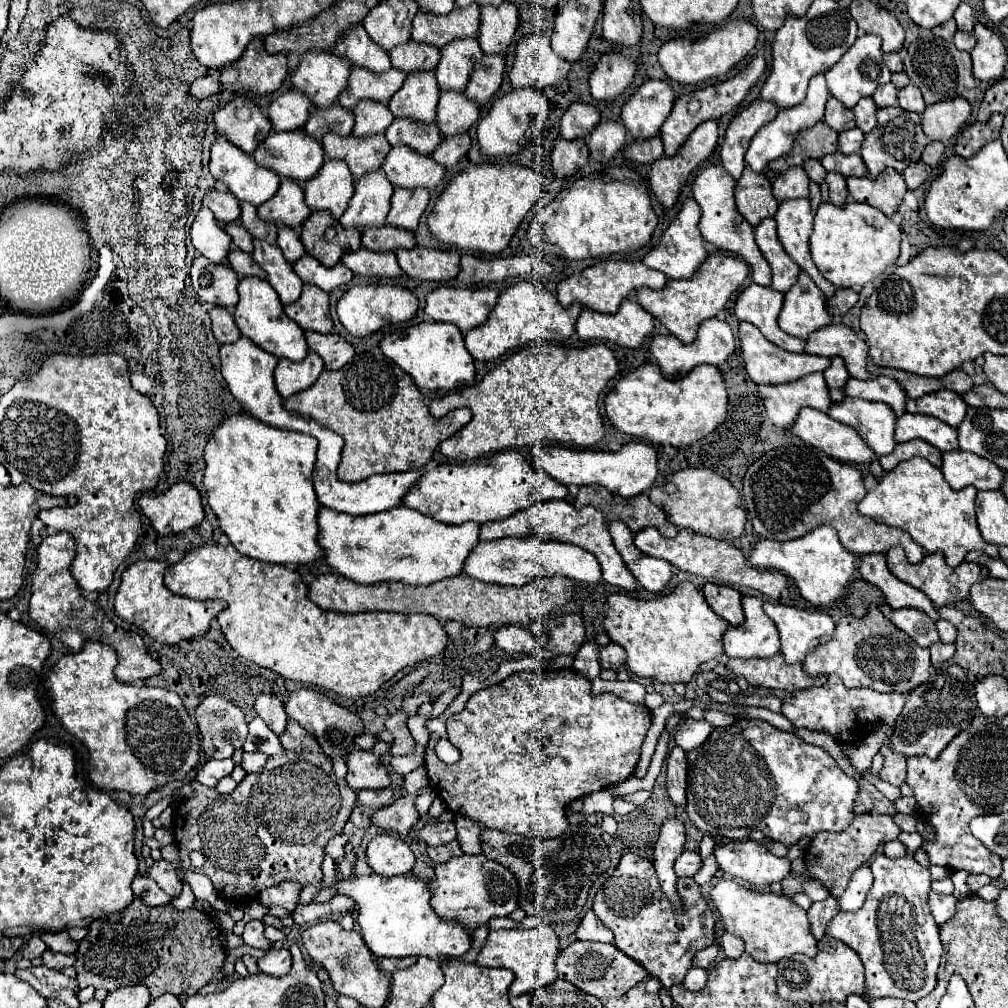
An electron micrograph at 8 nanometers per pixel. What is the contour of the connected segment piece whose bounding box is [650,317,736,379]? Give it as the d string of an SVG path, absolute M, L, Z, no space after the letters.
M716 317L702 321L700 327L698 327L698 337L688 345L682 343L680 339L674 339L674 335L670 335L670 333L668 335L654 335L654 339L650 343L650 351L656 357L662 373L668 379L678 379L700 363L722 365L734 353L734 347L736 347L736 341L734 341L734 333L732 333L730 325L726 321L716 319Z

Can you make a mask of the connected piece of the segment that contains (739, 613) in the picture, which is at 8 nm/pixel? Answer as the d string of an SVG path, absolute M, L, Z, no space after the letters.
M706 583L702 587L702 593L708 601L708 605L716 611L716 615L720 615L724 621L728 621L728 625L738 625L744 619L744 611L742 611L742 595L732 589L732 587L722 587L722 585L714 585L714 583Z

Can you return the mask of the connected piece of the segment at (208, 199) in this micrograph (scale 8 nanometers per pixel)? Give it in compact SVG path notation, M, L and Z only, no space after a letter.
M210 189L204 195L204 207L208 207L222 225L240 217L240 201L230 191L220 193L216 189Z

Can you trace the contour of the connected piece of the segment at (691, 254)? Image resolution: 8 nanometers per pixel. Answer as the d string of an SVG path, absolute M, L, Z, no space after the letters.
M686 199L682 203L682 209L680 213L676 215L676 219L670 223L670 227L664 231L662 239L658 241L658 245L646 253L642 257L644 265L648 265L650 269L658 269L662 271L668 279L688 279L694 275L694 271L698 271L698 267L702 265L702 261L708 257L706 249L704 249L704 241L702 241L702 235L698 231L698 221L700 221L700 207L694 199Z

